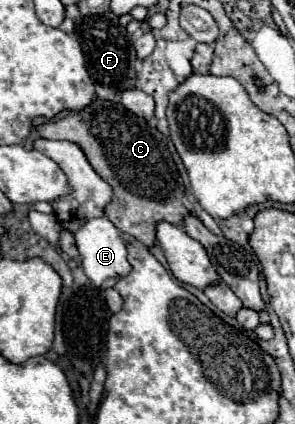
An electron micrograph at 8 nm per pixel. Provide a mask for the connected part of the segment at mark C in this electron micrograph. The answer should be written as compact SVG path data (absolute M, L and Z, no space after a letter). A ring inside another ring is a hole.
M94 98L84 110L68 114L66 118L60 118L56 122L44 122L40 126L34 128L36 134L40 138L48 138L48 140L68 140L74 142L82 148L82 152L86 154L86 160L90 162L90 166L112 186L114 190L114 200L106 210L106 216L112 220L112 224L124 232L130 234L132 238L140 240L146 246L152 246L156 240L156 232L154 226L160 220L168 220L172 224L180 224L184 220L184 214L188 214L188 208L184 206L184 186L182 186L182 178L178 174L178 168L168 152L166 146L166 138L152 126L148 126L148 122L132 112L128 112L122 104L112 104L108 100L102 98Z

